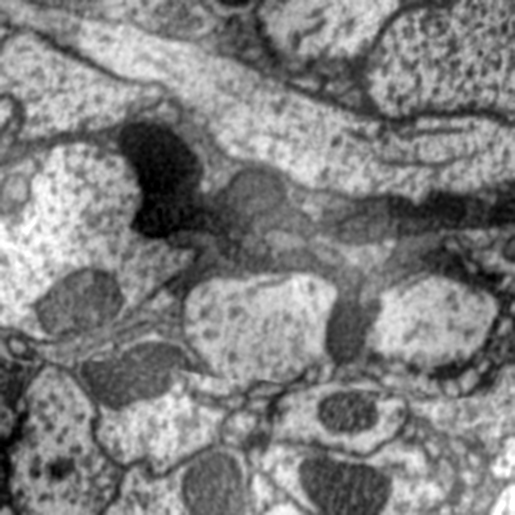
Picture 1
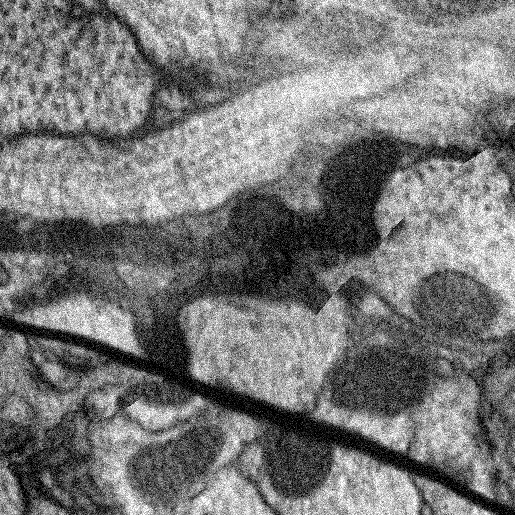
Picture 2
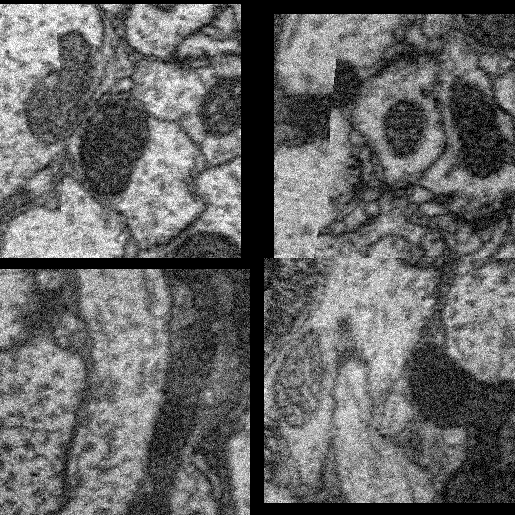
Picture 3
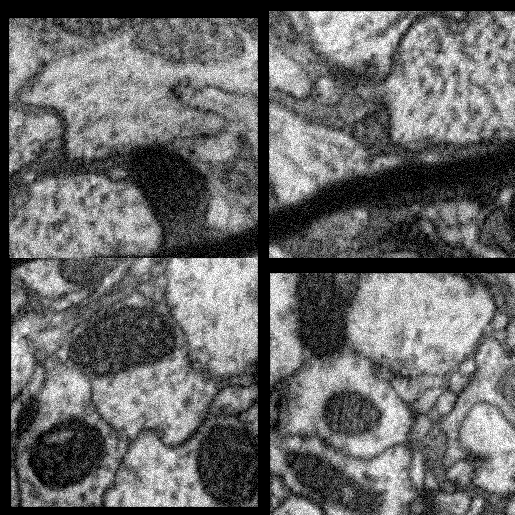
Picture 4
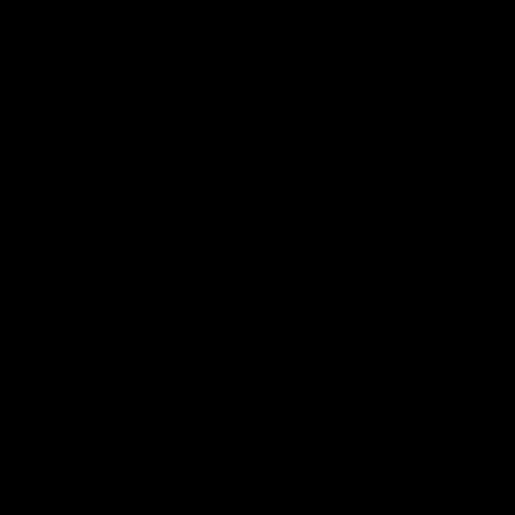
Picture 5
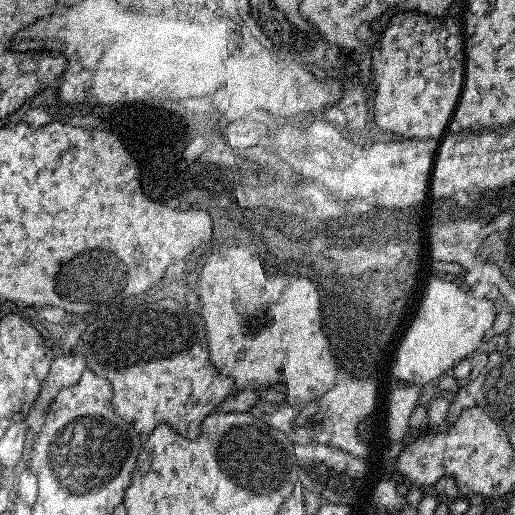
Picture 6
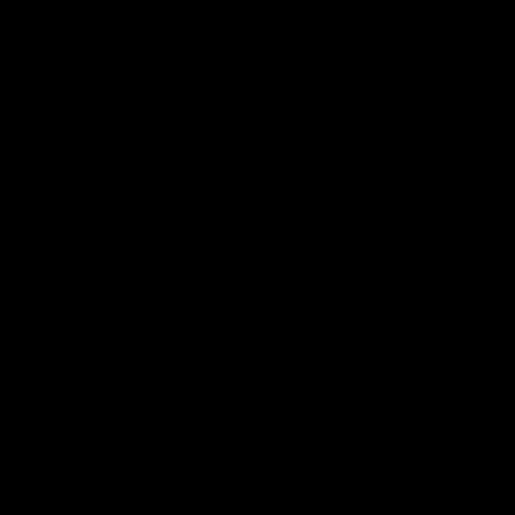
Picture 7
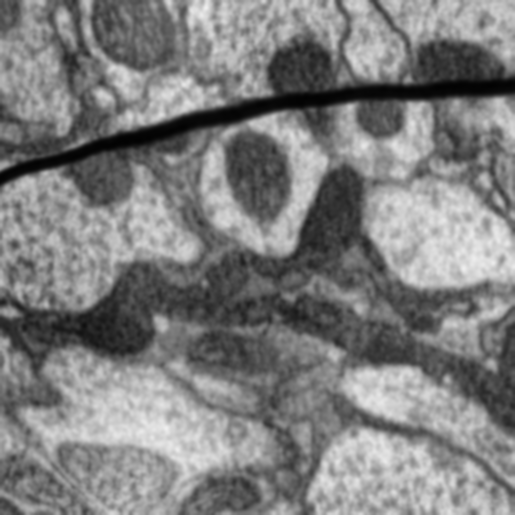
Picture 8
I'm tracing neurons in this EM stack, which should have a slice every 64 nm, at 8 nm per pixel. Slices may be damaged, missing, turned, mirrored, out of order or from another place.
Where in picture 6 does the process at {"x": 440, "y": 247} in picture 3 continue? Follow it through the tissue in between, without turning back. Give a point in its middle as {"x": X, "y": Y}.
{"x": 446, "y": 488}

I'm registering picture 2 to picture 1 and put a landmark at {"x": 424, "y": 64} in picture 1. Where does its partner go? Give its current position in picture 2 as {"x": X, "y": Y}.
{"x": 92, "y": 80}

